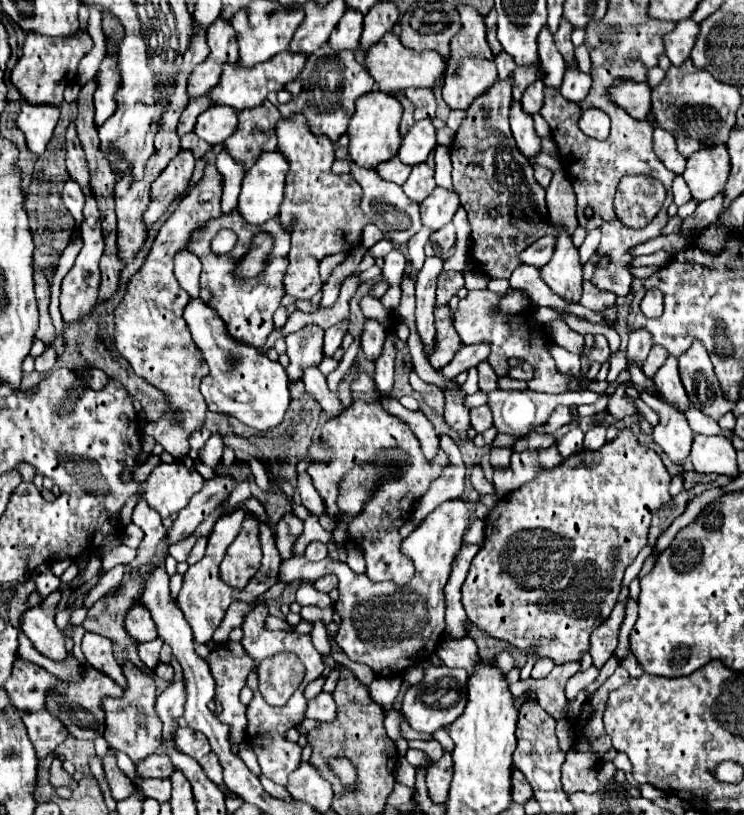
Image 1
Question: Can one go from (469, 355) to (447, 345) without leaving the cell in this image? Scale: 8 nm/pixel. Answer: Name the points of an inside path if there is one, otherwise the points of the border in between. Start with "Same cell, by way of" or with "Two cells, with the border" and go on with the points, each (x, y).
Two cells, with the border (436, 371), (439, 370), (439, 368), (442, 368), (445, 364), (448, 364), (455, 357), (455, 354), (464, 345)

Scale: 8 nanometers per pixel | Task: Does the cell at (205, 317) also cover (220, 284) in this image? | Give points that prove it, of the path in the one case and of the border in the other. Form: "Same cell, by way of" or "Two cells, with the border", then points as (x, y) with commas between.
Two cells, with the border (198, 297), (201, 297), (201, 300), (203, 300), (203, 302), (206, 302), (221, 317), (221, 320), (223, 320), (223, 322), (227, 325), (228, 333)

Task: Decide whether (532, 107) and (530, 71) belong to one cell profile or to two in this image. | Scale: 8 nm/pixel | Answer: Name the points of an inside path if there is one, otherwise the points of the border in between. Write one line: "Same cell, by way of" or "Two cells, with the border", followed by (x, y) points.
Two cells, with the border (520, 100), (522, 98), (523, 92), (527, 89), (527, 86), (533, 84), (533, 82), (535, 82), (535, 80), (537, 80), (537, 78), (540, 77)

